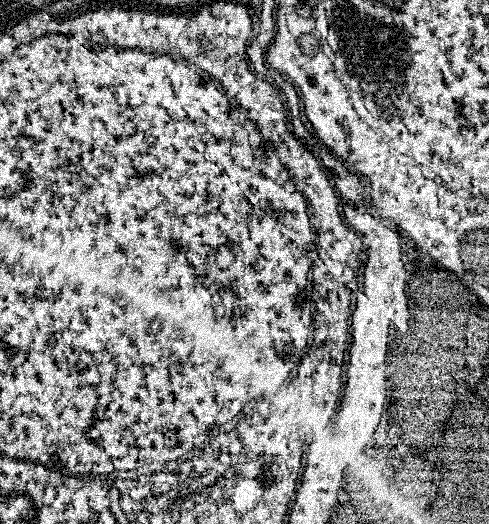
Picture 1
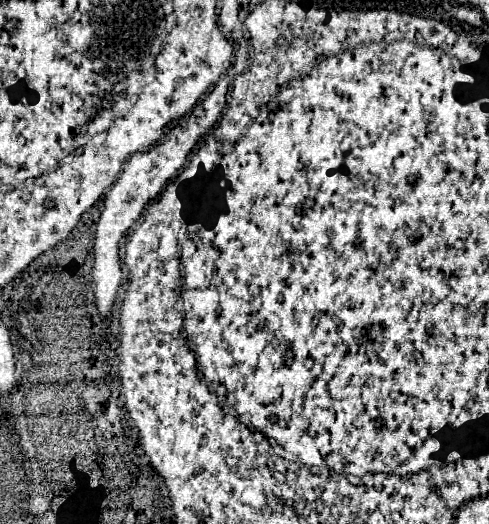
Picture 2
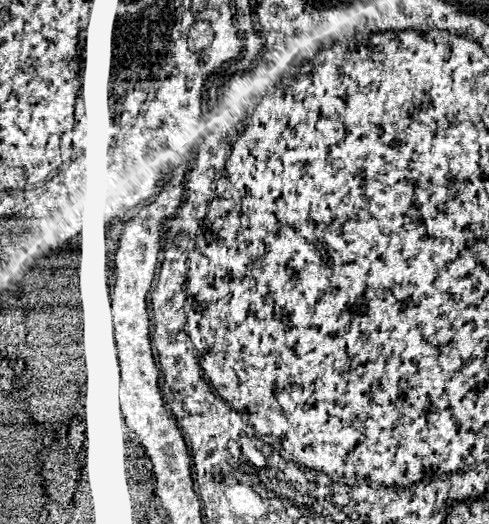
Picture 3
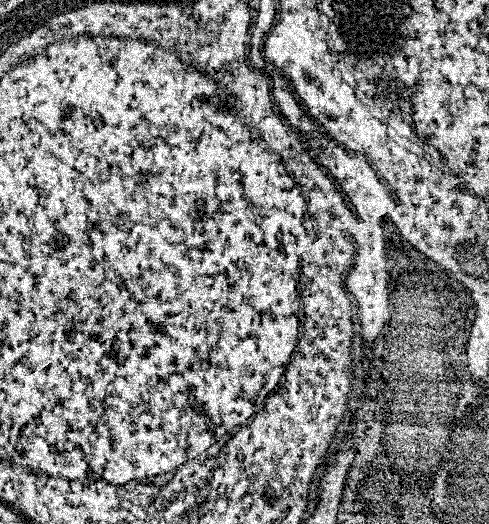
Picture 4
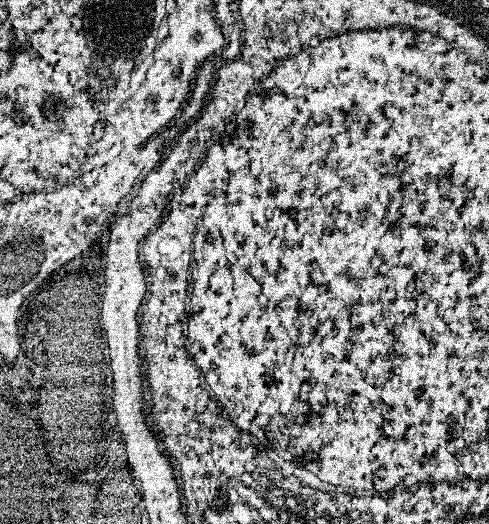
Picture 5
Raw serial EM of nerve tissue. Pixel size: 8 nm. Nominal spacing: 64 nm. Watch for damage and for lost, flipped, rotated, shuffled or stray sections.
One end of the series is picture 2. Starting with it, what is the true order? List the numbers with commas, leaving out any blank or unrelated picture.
2, 4, 5, 1, 3

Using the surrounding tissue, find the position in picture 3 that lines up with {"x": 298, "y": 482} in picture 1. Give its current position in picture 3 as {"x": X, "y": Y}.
{"x": 197, "y": 490}

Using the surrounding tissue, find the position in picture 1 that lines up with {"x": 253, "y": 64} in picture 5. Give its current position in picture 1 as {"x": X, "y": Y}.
{"x": 238, "y": 84}

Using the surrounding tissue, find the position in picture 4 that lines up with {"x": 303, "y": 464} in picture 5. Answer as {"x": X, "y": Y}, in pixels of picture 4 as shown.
{"x": 186, "y": 459}

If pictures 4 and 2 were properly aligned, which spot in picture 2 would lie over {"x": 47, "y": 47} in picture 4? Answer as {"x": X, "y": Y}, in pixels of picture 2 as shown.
{"x": 450, "y": 51}

